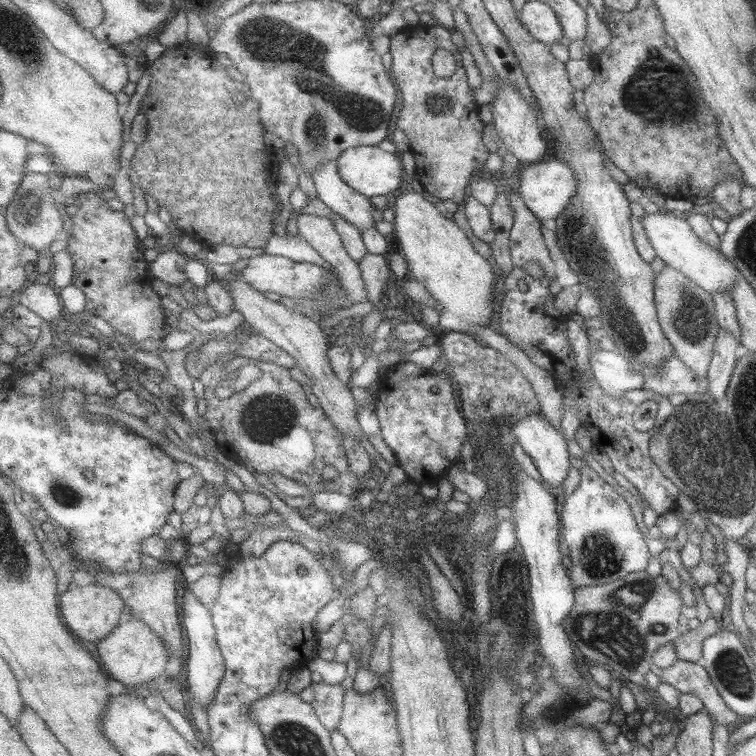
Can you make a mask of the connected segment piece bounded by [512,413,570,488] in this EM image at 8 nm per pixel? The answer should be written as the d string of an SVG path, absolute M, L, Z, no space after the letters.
M543 414L528 415L512 426L512 434L531 458L544 482L562 487L570 467L567 444L562 433L549 424Z

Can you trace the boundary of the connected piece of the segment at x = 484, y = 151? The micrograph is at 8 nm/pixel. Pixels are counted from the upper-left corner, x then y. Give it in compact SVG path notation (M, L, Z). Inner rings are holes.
M410 24L391 37L391 73L402 94L402 109L396 124L411 140L417 179L439 199L463 202L467 186L483 174L489 148L483 144L486 124L481 116L482 105L475 101L474 89L467 82L461 48L454 43L451 30L441 24ZM440 48L452 52L457 59L457 74L452 77L443 78L434 71L434 54Z

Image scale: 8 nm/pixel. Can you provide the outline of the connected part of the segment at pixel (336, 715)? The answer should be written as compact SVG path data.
M324 682L313 683L315 686L316 699L312 702L318 717L322 720L321 725L327 727L332 733L338 730L342 716L344 715L346 688L342 684L325 684Z

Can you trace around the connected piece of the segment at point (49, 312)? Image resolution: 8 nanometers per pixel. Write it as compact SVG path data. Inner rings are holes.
M30 281L20 292L19 304L42 316L46 321L54 321L65 312L64 302L57 287Z

